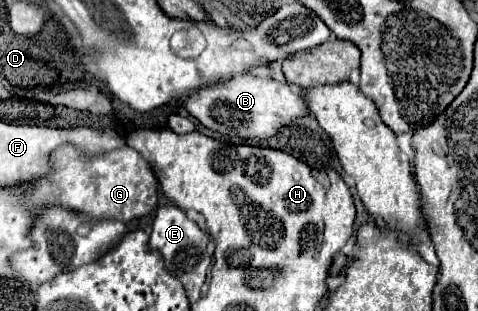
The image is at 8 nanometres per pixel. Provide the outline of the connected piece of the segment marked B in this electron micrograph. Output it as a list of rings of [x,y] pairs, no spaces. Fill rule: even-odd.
[[[236,76],[230,82],[200,88],[190,98],[184,98],[182,104],[186,110],[206,128],[218,130],[228,136],[240,138],[272,138],[280,132],[280,124],[292,124],[308,116],[308,102],[300,92],[288,84],[278,84],[272,78],[258,76]]]

